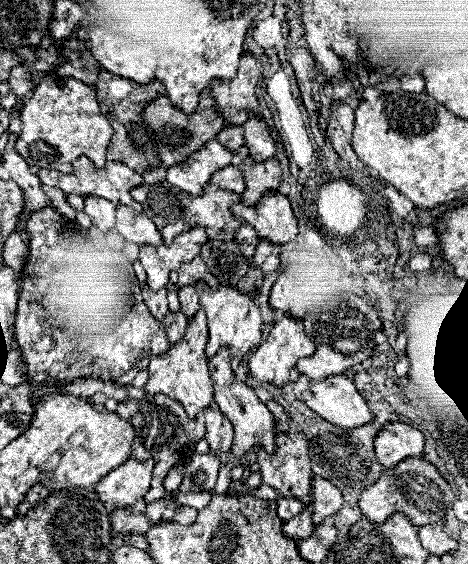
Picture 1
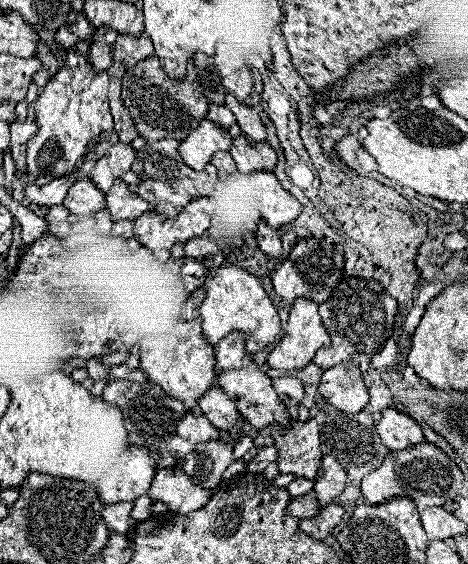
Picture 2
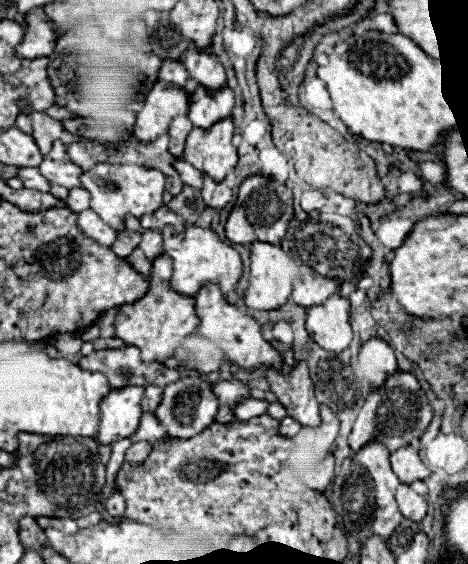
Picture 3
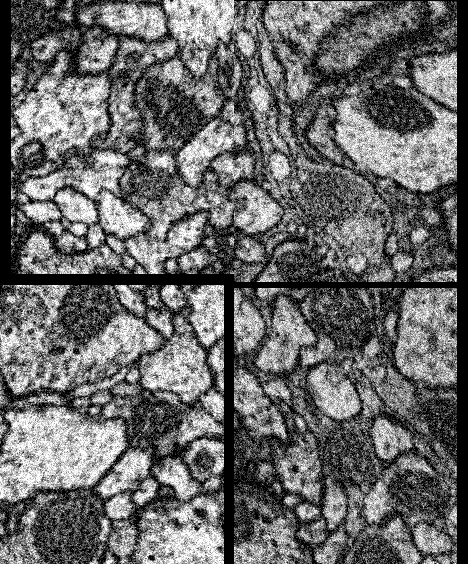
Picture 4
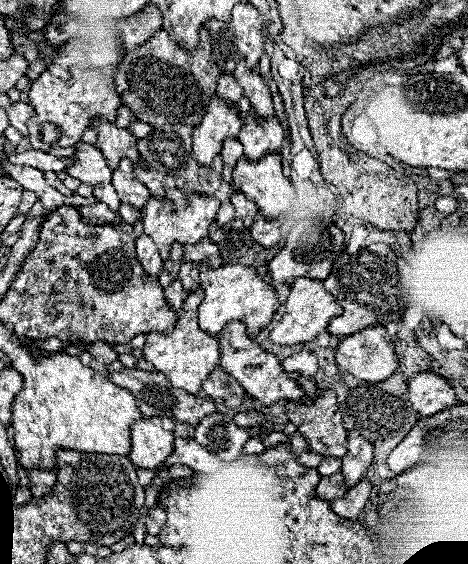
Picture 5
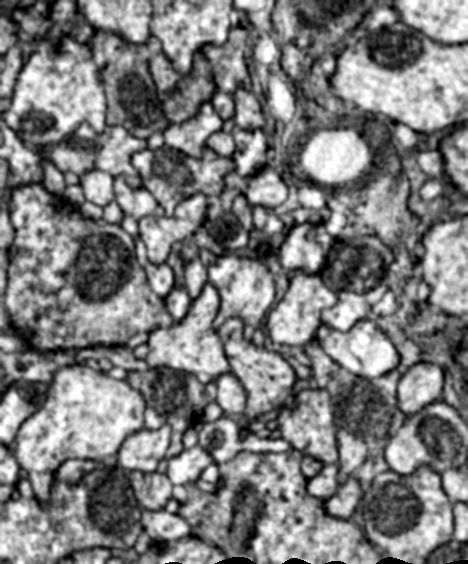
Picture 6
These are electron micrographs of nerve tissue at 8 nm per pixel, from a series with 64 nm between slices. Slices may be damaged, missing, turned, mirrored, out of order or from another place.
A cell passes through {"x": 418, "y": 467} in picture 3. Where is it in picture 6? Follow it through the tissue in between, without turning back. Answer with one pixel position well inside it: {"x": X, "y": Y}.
{"x": 459, "y": 486}

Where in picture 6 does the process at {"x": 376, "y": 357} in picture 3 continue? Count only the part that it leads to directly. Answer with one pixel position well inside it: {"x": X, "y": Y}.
{"x": 423, "y": 385}

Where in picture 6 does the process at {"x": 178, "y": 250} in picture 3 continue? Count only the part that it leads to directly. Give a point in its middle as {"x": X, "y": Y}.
{"x": 246, "y": 289}

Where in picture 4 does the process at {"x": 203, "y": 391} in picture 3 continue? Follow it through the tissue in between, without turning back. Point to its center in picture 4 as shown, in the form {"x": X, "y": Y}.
{"x": 208, "y": 457}

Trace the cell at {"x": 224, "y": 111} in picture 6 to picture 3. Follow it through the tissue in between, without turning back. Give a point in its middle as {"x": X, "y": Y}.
{"x": 173, "y": 72}

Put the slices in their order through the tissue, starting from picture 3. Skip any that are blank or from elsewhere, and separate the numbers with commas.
3, 5, 2, 4, 1, 6

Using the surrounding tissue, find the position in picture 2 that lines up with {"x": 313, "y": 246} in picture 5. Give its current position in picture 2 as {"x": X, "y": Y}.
{"x": 315, "y": 260}

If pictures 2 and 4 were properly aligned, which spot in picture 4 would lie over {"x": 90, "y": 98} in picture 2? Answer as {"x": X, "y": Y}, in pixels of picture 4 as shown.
{"x": 83, "y": 100}

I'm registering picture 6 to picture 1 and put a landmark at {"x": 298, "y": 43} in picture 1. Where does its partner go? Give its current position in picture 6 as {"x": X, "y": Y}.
{"x": 286, "y": 13}

